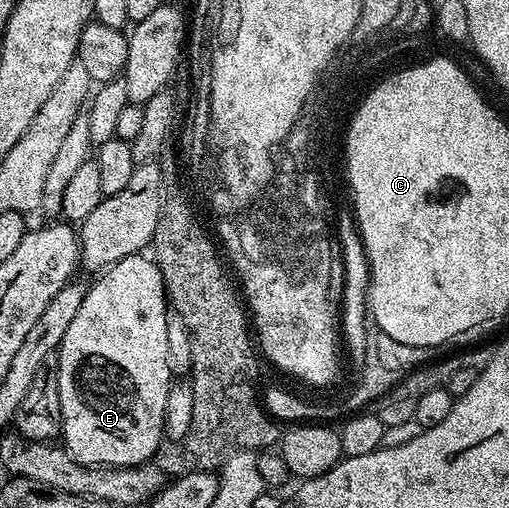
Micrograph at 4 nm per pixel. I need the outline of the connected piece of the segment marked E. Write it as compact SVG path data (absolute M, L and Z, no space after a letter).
M145 253L133 254L120 260L115 266L108 266L97 275L93 283L89 283L84 304L80 304L80 312L68 324L68 332L64 332L64 340L59 344L56 357L58 360L58 387L60 388L60 412L62 413L61 441L66 451L81 466L140 466L151 461L150 458L164 442L166 432L166 409L168 408L168 392L172 385L170 372L170 356L168 354L168 295L166 285L158 263Z

